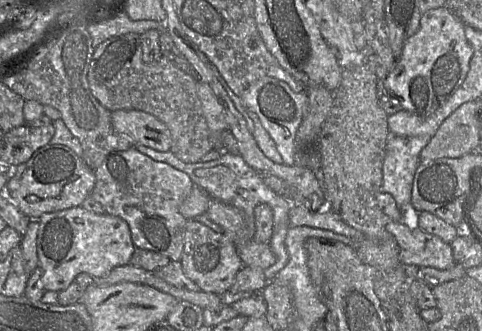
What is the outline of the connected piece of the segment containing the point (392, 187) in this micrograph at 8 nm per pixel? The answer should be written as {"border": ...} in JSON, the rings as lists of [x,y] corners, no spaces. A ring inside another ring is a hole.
{"border":[[[390,135],[386,142],[381,191],[391,194],[400,209],[406,209],[411,204],[413,178],[420,163],[420,152],[430,138],[425,135]]]}

